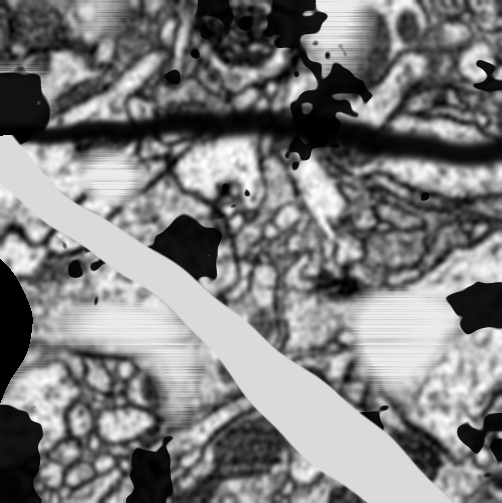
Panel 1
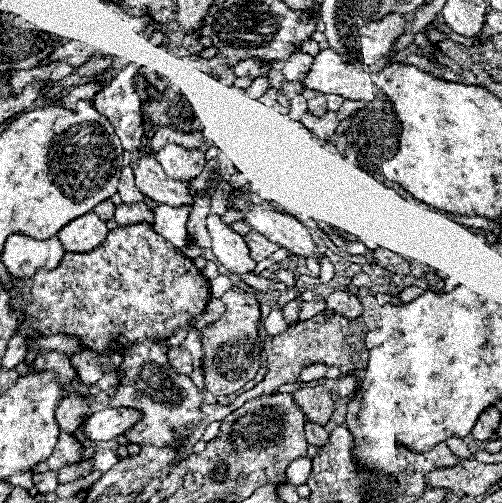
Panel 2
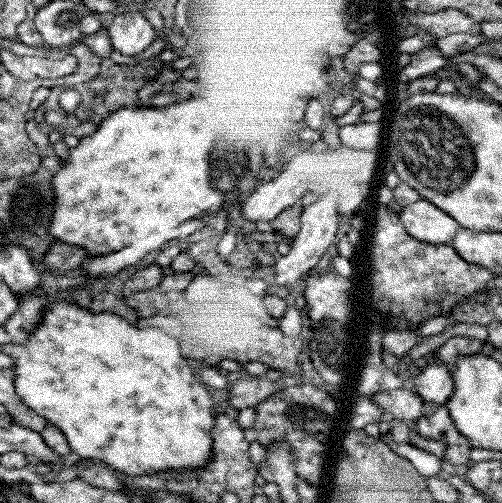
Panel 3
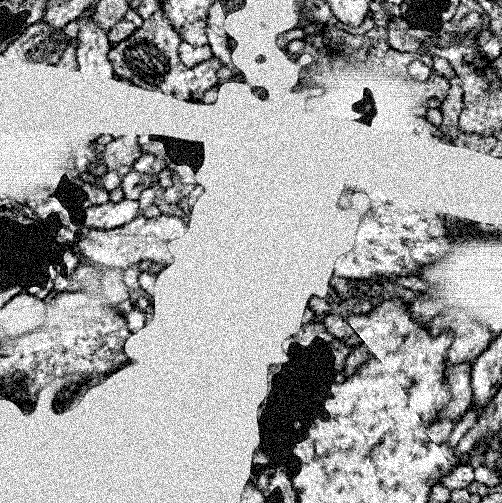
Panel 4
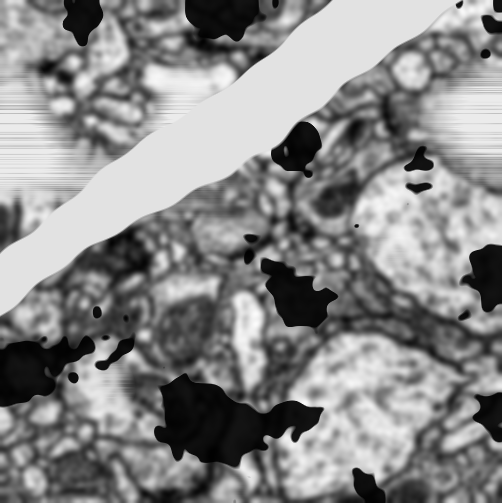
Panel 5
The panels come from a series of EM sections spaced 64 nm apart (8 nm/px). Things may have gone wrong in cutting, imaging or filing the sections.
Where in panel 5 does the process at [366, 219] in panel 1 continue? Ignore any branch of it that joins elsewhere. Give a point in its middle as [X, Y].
[336, 260]

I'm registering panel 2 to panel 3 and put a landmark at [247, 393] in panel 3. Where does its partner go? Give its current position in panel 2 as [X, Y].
[311, 404]

